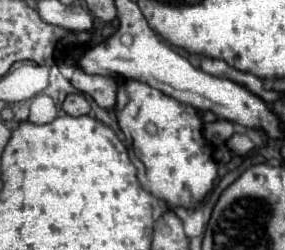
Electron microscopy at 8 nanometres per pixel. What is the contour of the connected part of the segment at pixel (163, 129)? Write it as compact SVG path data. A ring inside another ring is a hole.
M125 80L117 92L115 114L117 114L121 130L125 132L129 140L129 158L137 168L137 178L149 194L167 202L171 208L179 208L179 206L195 208L211 192L217 180L217 162L213 158L211 144L203 136L203 120L193 106L181 104L175 98L165 96L163 92L143 82Z

